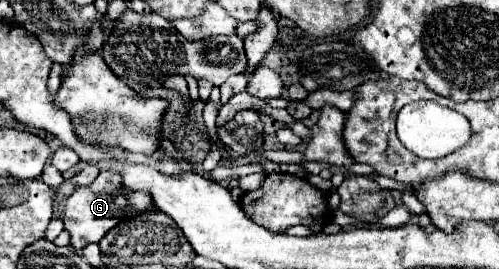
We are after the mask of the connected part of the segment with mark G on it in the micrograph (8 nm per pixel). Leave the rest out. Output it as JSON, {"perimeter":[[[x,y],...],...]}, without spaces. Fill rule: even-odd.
{"perimeter":[[[100,172],[92,184],[76,188],[74,194],[66,196],[64,202],[58,200],[58,190],[56,190],[52,208],[54,208],[54,216],[62,216],[64,230],[70,234],[70,246],[76,250],[84,248],[90,242],[100,242],[100,238],[120,220],[132,218],[144,210],[154,210],[150,196],[146,196],[146,192],[130,192],[120,186],[118,172]]]}

